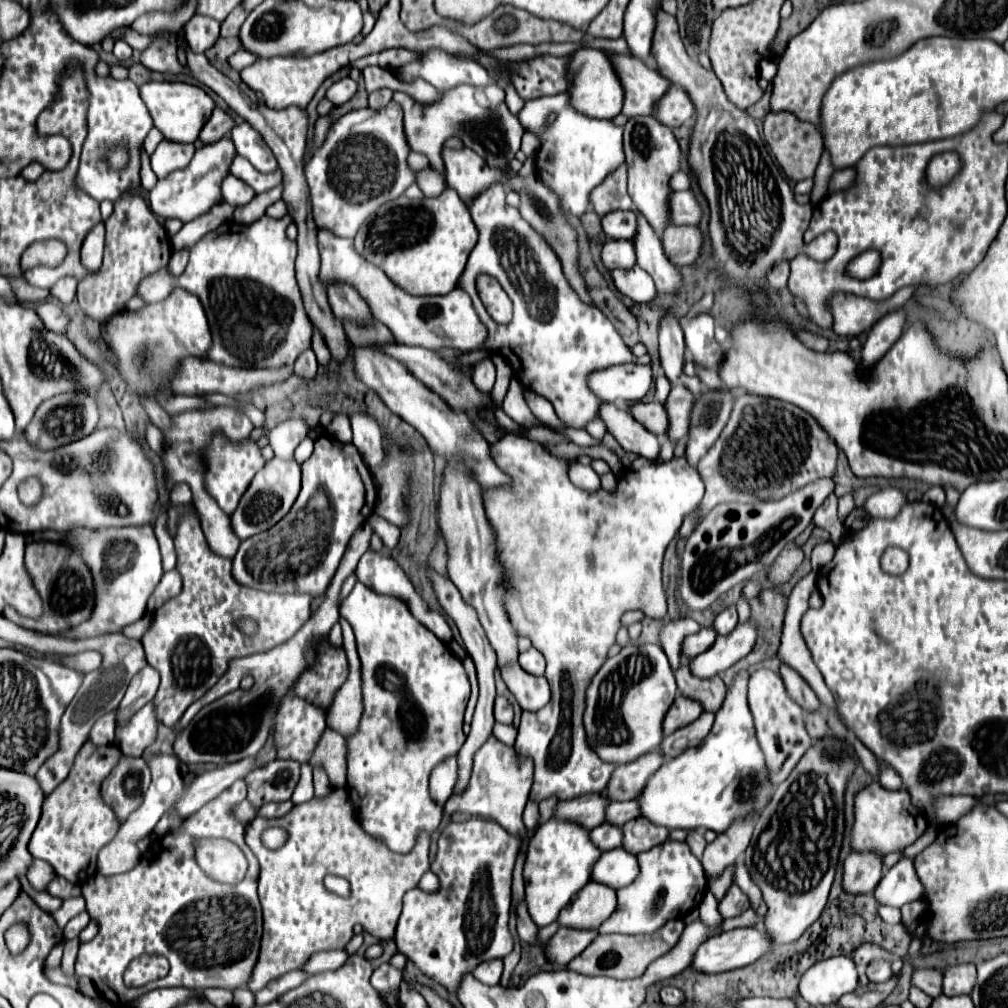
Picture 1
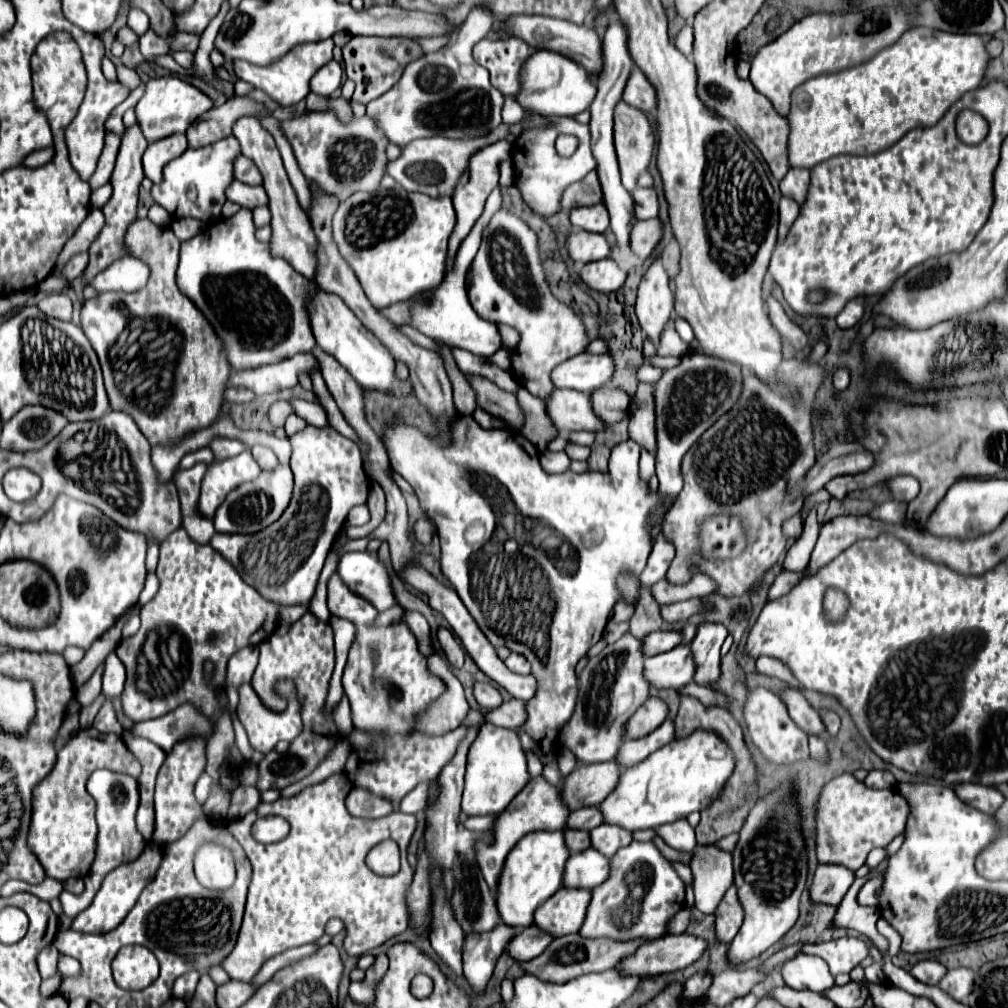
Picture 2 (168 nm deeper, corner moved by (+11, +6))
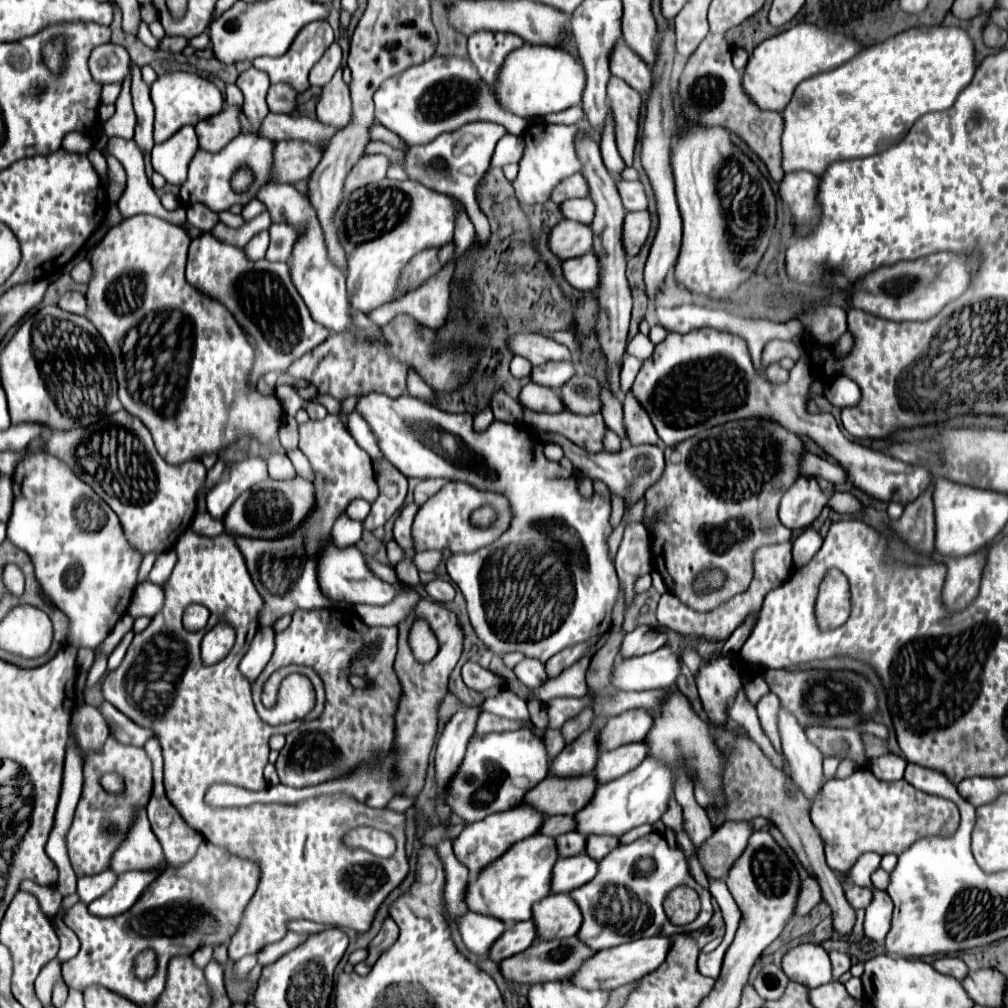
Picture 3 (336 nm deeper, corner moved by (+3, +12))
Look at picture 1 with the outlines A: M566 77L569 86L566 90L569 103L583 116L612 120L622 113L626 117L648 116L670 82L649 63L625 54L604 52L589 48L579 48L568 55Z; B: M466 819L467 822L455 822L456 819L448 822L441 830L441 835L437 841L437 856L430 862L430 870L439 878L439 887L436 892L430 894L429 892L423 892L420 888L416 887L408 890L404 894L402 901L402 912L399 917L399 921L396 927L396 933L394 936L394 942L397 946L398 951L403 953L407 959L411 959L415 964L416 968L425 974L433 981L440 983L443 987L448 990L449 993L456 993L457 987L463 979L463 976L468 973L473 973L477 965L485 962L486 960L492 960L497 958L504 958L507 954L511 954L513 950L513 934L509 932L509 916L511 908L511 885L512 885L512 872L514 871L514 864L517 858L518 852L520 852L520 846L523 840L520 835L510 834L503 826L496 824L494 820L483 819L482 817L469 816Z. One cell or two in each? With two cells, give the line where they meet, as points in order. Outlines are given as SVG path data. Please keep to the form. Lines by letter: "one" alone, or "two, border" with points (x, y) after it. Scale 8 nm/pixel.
A: two, border (606, 52), (622, 88), (621, 112)
B: one

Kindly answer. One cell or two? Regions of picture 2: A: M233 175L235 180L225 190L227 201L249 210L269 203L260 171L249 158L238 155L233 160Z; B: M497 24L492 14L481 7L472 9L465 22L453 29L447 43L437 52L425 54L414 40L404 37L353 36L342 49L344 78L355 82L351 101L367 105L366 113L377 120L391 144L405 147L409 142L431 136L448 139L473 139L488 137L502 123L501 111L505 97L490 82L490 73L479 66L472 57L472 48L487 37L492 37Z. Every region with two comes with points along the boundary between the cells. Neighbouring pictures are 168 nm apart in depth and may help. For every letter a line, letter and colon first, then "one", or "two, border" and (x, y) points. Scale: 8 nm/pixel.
A: two, border (235, 180), (238, 179), (253, 185), (262, 185)
B: two, border (424, 54), (414, 59), (403, 70), (397, 81), (384, 93), (372, 98), (367, 104)

